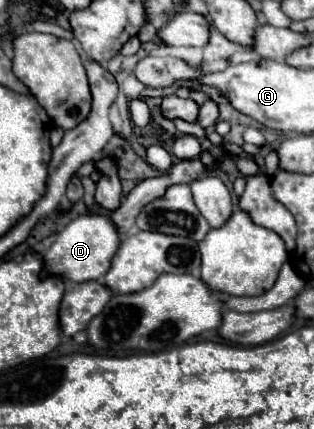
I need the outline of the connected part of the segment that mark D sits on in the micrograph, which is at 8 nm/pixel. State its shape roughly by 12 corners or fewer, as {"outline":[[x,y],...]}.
{"outline":[[107,215],[73,219],[43,255],[45,275],[103,279],[121,243]]}

